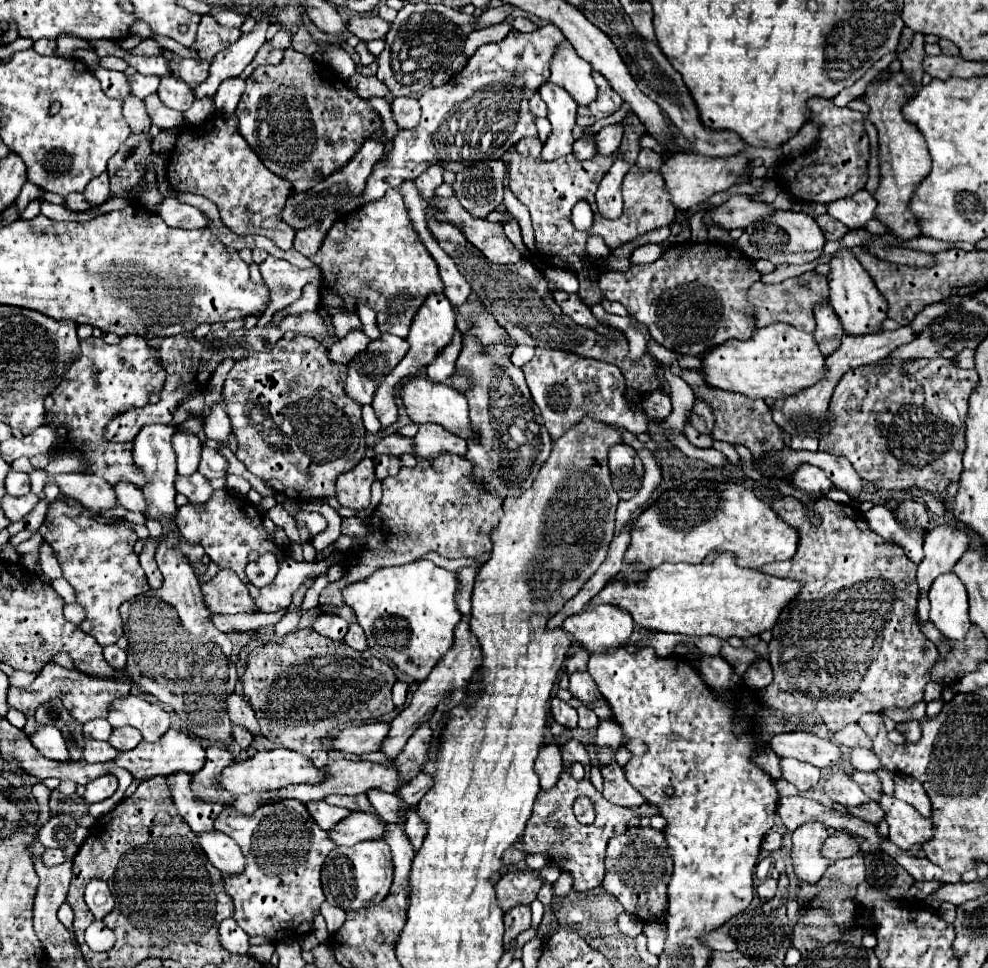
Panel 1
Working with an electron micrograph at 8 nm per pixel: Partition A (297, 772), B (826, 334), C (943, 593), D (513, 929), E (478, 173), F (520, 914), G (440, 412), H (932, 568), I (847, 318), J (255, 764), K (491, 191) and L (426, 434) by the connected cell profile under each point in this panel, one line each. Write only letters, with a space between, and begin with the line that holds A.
A J
B
C
D F
E K
G
H
I
L

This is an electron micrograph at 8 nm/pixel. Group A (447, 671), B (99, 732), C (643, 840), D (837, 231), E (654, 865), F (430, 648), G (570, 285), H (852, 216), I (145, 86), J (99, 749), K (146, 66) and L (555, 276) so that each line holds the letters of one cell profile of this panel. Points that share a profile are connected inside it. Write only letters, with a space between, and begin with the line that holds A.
A
B
C E
D
F
G L
H
I
J
K

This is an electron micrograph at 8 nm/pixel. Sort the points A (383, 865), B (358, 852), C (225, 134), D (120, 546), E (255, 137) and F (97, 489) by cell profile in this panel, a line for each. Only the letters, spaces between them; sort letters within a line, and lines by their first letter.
A B
C
D
E
F

